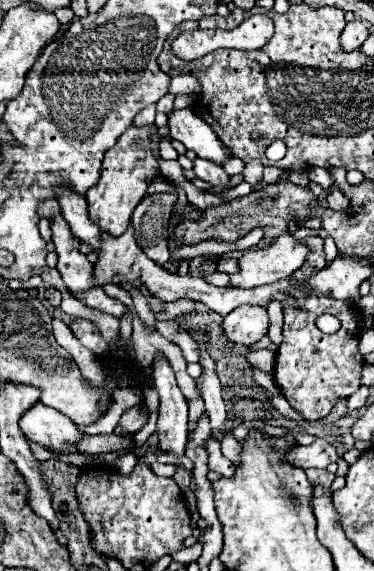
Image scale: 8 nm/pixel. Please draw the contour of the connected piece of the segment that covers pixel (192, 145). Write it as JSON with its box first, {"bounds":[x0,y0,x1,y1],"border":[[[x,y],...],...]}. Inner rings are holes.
{"bounds":[168,107,228,165],"border":[[[190,107],[172,109],[168,113],[168,129],[170,129],[172,139],[184,143],[186,149],[192,149],[198,157],[210,159],[218,165],[228,159],[212,127],[204,123],[204,119],[196,117],[196,113]]]}

